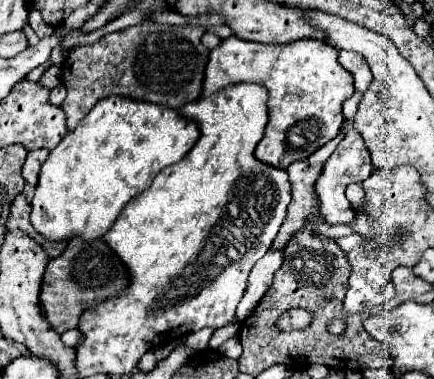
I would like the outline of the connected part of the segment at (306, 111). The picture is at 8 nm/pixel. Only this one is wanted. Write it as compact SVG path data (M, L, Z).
M231 36L223 40L217 48L213 48L209 54L201 98L207 98L213 92L231 84L239 84L239 82L255 82L265 86L269 90L269 100L267 100L269 122L261 142L255 148L255 158L269 166L285 170L289 164L309 158L313 152L317 152L317 148L333 140L343 126L341 108L343 108L343 102L351 98L355 90L353 90L353 78L337 62L337 54L339 54L337 48L333 48L331 44L323 40L297 40L293 44L259 44L259 42L247 42L247 40Z

